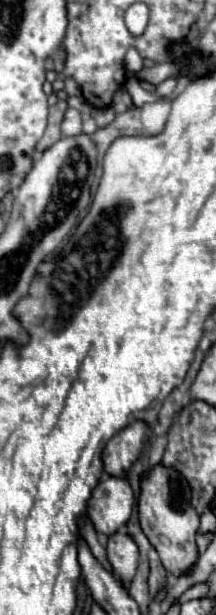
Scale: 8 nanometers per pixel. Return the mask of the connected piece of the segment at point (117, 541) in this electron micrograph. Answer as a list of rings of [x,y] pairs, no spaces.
[[[115,533],[107,541],[107,561],[111,563],[113,575],[123,583],[129,585],[129,581],[135,575],[137,569],[137,545],[127,533]]]

